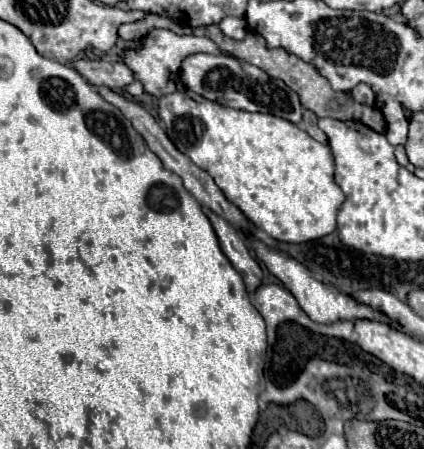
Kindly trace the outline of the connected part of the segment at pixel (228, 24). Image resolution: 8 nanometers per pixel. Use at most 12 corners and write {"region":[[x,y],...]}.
{"region":[[225,17],[221,31],[235,41],[245,39],[247,23],[241,17]]}

